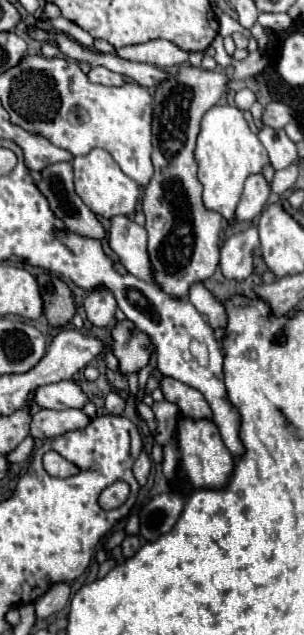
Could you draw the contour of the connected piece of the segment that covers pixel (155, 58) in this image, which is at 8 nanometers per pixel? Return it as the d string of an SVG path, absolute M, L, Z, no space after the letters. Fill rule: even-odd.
M154 39L148 43L138 43L138 45L128 45L116 49L116 53L122 59L128 61L138 61L138 63L150 63L156 67L174 67L182 65L188 61L188 51L180 49L172 41L166 39Z

